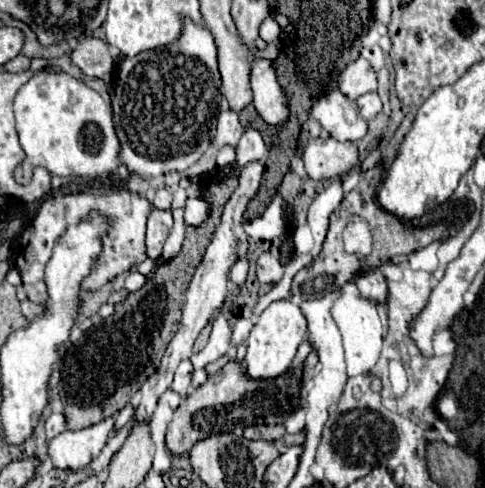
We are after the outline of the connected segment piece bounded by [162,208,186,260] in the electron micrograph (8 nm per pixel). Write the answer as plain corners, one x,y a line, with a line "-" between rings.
177,208
172,210
173,215
173,229
170,232
170,236
168,236
168,240
166,240
166,244
164,244
164,252
162,252
162,260
170,260
170,258
174,258
178,252
180,252
180,248
182,248
186,226
184,224
184,212
182,209

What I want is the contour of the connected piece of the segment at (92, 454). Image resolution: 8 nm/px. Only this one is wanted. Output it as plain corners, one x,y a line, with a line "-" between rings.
106,418
94,426
82,430
66,430
48,444
48,456
60,470
82,470
86,468
104,448
114,418

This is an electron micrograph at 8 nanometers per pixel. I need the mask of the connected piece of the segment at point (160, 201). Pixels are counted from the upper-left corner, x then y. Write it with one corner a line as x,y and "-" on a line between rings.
160,188
154,196
154,208
160,208
160,210
170,210
170,204
172,204
172,194
164,188

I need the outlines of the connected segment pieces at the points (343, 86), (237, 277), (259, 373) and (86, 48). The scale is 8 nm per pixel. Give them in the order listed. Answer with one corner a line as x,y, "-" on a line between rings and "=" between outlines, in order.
358,58
344,68
338,78
338,88
340,92
344,92
344,96
356,102
362,94
376,92
376,72
366,60
=
242,258
240,262
236,262
236,264
230,268
230,280
232,280
234,284
238,284
238,286
244,284
246,274
248,274
248,260
246,260
246,258
=
292,300
272,302
262,312
262,316
258,318
256,326
250,332
246,358
242,362
246,376
254,380
274,380
276,376
288,374
292,358
296,356
298,346
304,342
304,334
306,334
306,318
300,312
300,308
=
84,34
78,40
78,46
72,50
72,62
82,70
82,74
94,78
104,78
104,74
114,70
114,58
108,52
108,44
90,34

